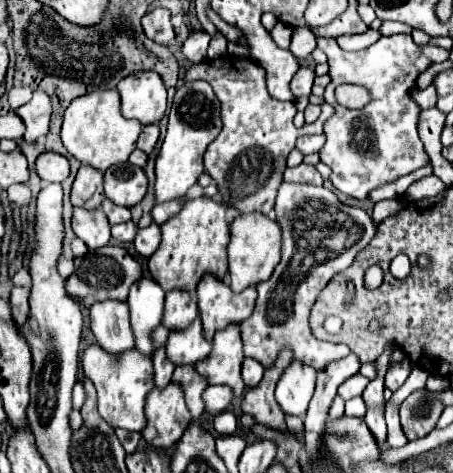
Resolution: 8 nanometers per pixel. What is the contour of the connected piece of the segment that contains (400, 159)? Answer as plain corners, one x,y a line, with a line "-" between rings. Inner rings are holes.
409,34
383,36
359,52
341,50
335,38
317,38
317,48
329,58
331,82
325,88
325,102
335,108
335,114
323,128
327,142
319,150
321,162
331,168
329,180
333,186
355,200
365,200
373,188
425,166
429,156
417,136
419,106
411,100
409,92
417,86
417,76
431,62
421,54
413,38
-
339,84
361,84
371,92
373,100
363,110
343,108
333,94

